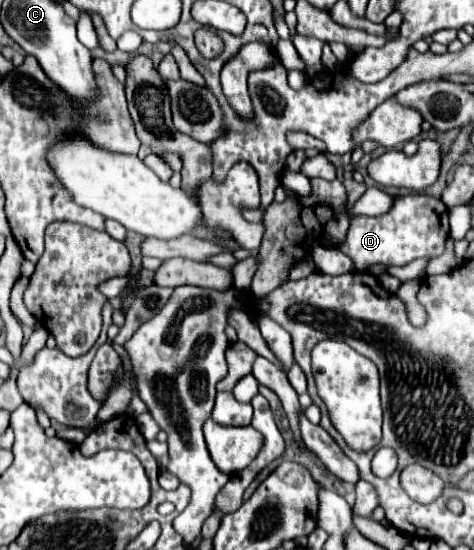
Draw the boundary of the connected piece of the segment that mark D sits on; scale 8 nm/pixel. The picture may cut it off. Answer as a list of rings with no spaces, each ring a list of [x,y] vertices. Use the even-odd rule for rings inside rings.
[[[408,193],[398,197],[392,211],[386,215],[352,217],[348,239],[344,245],[340,245],[340,251],[346,253],[360,271],[368,271],[368,267],[374,263],[402,267],[418,257],[438,257],[444,253],[444,243],[448,237],[446,219],[448,209],[440,199],[434,199],[428,193]]]

